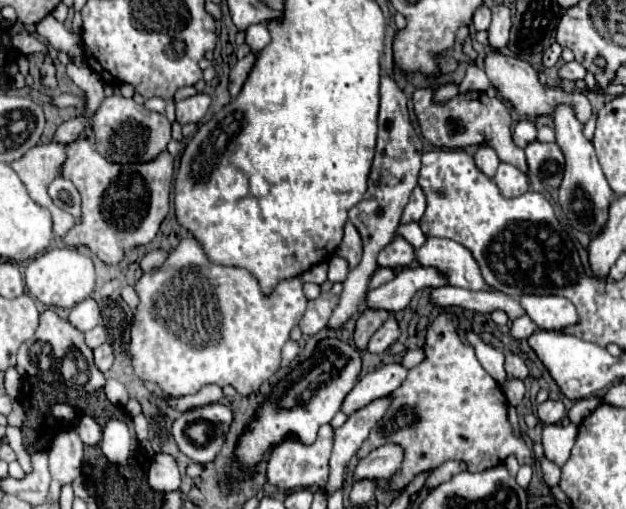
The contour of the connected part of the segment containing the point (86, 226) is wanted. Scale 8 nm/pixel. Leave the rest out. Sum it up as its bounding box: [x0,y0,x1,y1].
[60,138,174,266]

